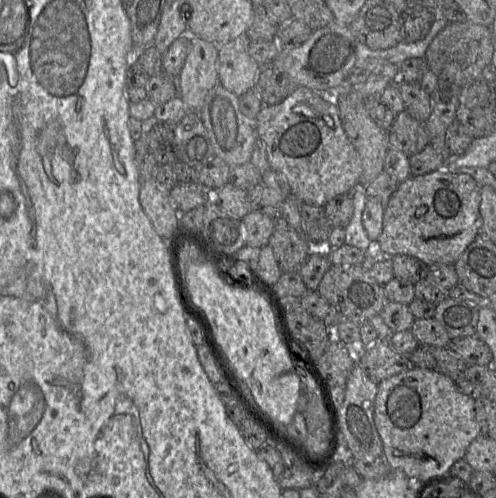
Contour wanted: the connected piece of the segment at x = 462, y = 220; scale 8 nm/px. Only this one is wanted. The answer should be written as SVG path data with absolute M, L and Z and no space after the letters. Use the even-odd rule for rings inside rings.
M439 169L421 176L410 176L399 182L384 208L382 232L374 243L380 256L406 255L427 266L454 265L462 253L480 235L480 186L469 175L455 169Z

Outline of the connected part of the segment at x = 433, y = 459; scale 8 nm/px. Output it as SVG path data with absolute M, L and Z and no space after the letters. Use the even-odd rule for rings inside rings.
M416 366L379 382L374 402L374 423L382 442L383 458L393 472L401 472L413 482L448 473L457 460L464 458L470 443L480 435L474 402L475 399L458 390L450 377Z

